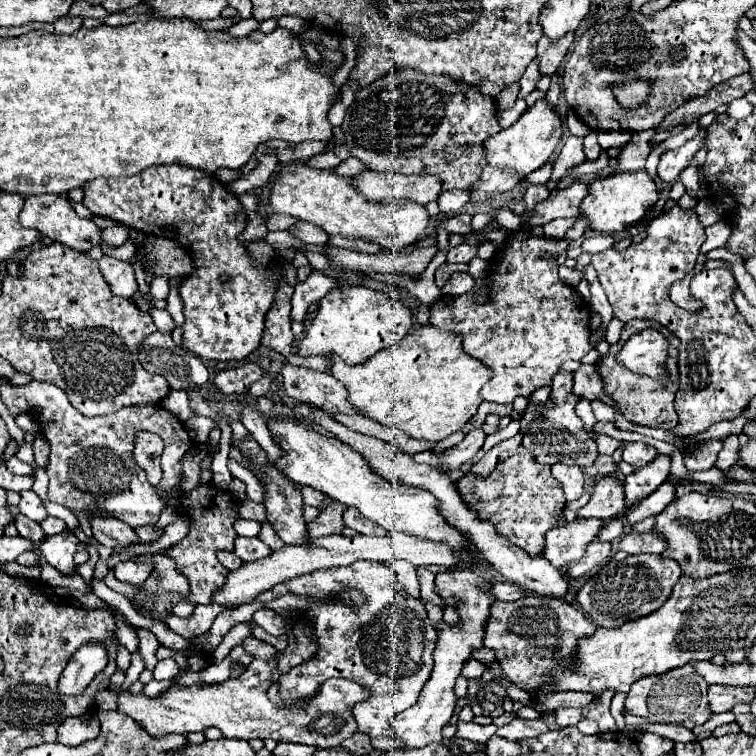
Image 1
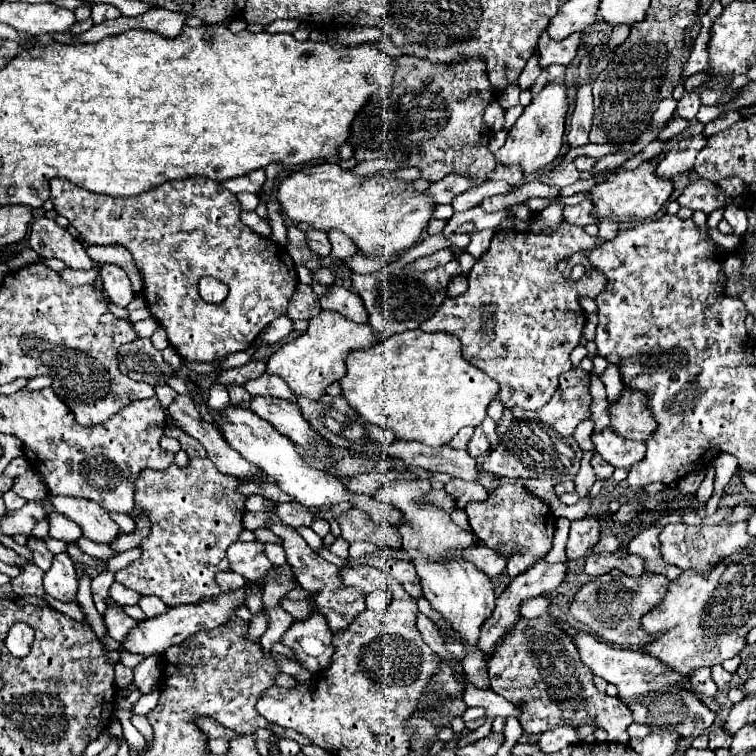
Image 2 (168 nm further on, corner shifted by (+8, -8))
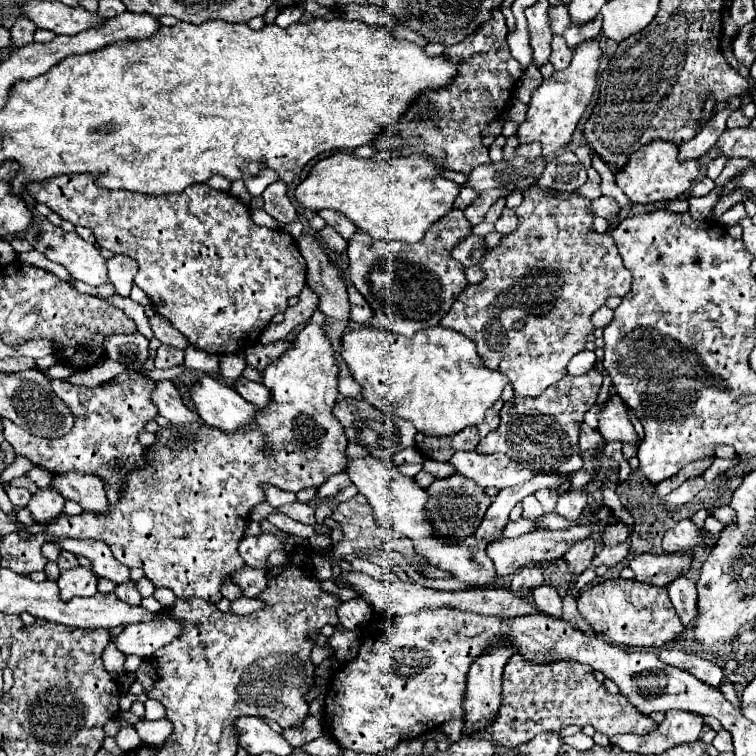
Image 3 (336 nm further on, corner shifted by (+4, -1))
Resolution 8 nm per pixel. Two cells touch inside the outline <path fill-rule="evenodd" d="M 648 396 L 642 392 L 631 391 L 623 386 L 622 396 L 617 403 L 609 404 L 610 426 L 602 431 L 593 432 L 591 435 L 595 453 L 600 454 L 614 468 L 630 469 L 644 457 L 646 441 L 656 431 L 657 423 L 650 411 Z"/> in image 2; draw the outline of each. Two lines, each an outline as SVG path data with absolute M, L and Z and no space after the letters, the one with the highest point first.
M623 386L620 400L609 404L610 426L617 435L643 442L652 436L657 423L648 402L646 394Z
M611 426L593 432L591 437L595 453L600 454L614 468L629 470L640 462L647 449L645 442L620 437Z

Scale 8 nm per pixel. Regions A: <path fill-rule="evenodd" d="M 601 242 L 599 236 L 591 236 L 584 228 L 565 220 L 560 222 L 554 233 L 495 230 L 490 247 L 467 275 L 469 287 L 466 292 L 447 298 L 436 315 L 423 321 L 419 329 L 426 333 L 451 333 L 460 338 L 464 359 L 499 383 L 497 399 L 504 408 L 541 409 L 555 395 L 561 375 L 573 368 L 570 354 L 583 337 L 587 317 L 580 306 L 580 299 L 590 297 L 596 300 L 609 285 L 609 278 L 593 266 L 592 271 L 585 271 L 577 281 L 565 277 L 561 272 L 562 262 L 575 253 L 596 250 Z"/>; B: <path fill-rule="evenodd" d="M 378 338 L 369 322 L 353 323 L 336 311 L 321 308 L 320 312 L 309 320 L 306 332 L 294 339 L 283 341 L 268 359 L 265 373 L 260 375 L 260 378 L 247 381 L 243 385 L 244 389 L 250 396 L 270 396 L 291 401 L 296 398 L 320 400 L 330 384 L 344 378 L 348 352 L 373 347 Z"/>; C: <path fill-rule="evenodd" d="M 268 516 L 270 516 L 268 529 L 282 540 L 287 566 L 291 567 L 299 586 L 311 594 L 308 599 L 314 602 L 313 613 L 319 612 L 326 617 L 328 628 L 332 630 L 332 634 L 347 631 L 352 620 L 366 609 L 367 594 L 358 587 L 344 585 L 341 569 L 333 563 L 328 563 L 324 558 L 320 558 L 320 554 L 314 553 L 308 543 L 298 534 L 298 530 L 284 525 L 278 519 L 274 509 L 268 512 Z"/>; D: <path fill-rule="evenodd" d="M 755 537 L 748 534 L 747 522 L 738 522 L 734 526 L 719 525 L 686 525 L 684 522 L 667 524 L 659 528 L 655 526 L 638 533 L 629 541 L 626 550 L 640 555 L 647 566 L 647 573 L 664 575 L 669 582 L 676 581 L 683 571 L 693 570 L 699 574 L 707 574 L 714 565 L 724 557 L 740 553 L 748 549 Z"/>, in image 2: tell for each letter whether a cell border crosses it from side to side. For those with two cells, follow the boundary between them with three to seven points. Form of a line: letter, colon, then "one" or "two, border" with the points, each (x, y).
A: one
B: two, border (265, 372), (279, 376), (286, 383), (294, 399)
C: one
D: two, border (663, 529), (658, 534), (661, 556), (669, 564), (675, 564), (682, 571)

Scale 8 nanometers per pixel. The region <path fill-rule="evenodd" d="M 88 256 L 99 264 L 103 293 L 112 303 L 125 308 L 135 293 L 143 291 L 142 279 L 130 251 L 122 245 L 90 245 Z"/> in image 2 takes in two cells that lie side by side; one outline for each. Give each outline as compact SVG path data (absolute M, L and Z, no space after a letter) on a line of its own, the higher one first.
M118 244L104 246L90 245L87 246L86 251L88 256L94 260L95 264L99 264L99 266L113 264L124 269L128 278L130 278L135 293L143 291L143 283L138 268L136 268L133 257L126 247Z
M105 264L99 266L99 274L102 277L103 293L107 296L107 300L118 307L127 307L134 298L135 291L126 271L118 265Z

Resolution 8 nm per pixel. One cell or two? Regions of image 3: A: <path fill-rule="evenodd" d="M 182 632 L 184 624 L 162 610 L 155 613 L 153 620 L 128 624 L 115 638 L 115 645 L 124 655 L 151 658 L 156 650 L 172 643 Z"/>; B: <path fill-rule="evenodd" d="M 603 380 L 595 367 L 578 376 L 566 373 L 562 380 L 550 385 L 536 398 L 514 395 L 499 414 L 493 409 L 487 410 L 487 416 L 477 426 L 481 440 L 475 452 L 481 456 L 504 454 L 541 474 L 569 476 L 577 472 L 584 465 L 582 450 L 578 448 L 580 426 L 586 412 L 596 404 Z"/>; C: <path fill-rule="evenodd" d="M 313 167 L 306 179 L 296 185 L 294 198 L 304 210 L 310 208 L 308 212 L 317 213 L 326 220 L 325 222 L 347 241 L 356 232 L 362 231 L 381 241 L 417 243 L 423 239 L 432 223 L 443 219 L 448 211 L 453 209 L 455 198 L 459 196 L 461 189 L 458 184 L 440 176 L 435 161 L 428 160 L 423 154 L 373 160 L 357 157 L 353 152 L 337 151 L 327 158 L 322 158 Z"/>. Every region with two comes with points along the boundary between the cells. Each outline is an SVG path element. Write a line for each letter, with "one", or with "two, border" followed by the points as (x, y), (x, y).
A: one
B: two, border (499, 414), (500, 419), (497, 427), (481, 439)
C: two, border (316, 212), (325, 208), (338, 211), (345, 215), (359, 230)

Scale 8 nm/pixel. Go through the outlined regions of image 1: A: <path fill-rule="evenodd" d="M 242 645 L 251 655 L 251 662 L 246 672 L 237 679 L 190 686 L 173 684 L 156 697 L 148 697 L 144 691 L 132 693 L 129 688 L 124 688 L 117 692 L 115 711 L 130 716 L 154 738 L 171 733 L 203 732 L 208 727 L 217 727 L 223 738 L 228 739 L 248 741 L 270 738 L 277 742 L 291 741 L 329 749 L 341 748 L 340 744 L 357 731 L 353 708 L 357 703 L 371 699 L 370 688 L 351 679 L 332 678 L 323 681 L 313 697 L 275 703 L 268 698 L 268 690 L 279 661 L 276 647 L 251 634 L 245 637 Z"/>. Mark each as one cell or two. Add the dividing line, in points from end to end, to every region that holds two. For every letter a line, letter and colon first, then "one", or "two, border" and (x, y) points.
A: one

